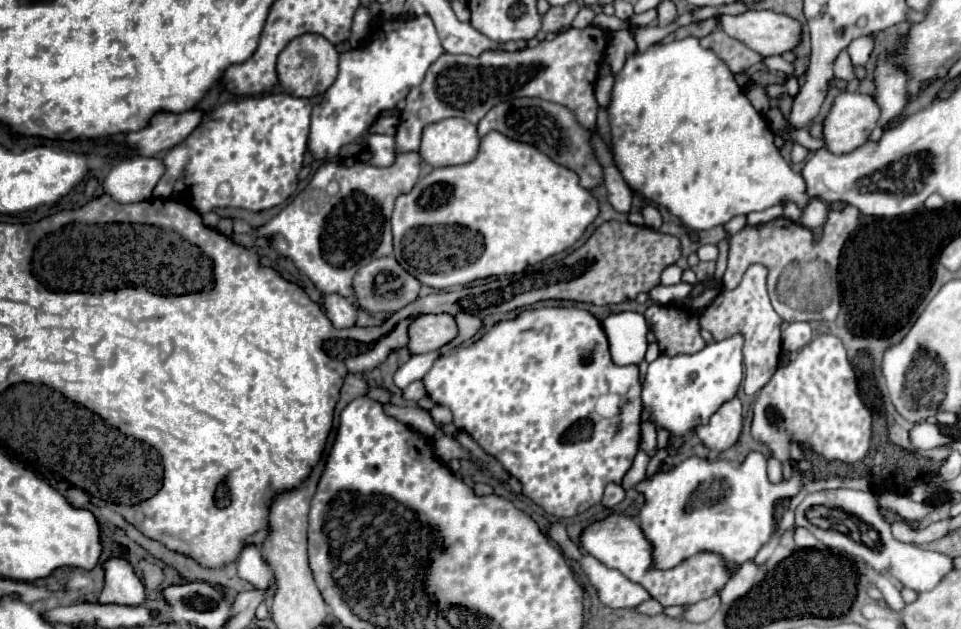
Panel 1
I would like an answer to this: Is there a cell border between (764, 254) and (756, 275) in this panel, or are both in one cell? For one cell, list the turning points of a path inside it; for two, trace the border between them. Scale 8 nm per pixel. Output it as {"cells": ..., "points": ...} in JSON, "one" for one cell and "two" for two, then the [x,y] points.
{"cells":"two","points":[[721,290],[735,289],[741,283],[744,273],[750,265],[765,265],[768,268],[767,284],[769,286],[771,302],[776,313],[782,319]]}

